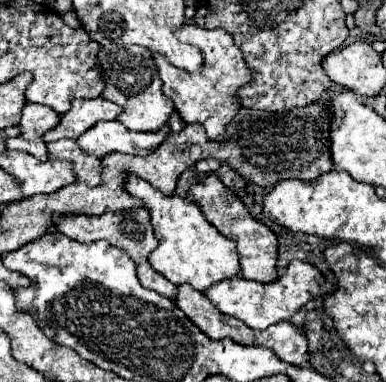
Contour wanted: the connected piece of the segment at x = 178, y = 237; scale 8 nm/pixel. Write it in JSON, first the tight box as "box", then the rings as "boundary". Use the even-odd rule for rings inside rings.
{"box":[123,174,239,292],"boundary":[[[127,174],[123,180],[123,186],[139,200],[145,202],[145,208],[151,214],[151,226],[155,230],[155,236],[159,240],[159,246],[149,254],[151,266],[169,278],[173,284],[191,284],[195,290],[203,292],[211,284],[233,278],[239,274],[239,254],[235,248],[235,242],[231,238],[225,238],[211,226],[197,204],[173,196],[159,194],[149,182],[135,178],[133,174]]]}

